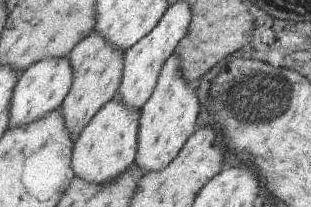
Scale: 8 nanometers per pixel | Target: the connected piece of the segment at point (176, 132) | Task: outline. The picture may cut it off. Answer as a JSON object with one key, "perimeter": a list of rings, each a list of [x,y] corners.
{"perimeter":[[[177,53],[169,58],[158,79],[157,89],[142,109],[136,164],[147,172],[158,172],[172,164],[185,148],[186,142],[200,128],[200,100],[196,92],[196,83],[186,80],[181,64],[182,60]]]}

